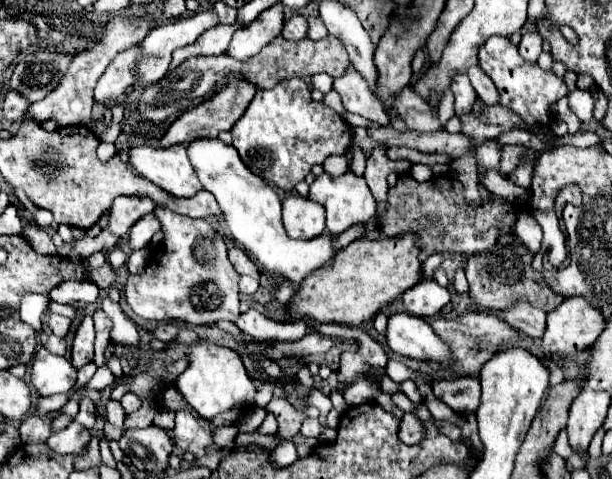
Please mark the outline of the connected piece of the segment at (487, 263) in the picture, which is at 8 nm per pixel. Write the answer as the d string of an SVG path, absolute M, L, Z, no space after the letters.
M513 231L499 235L497 243L489 251L481 251L467 259L465 273L469 279L469 295L481 309L493 311L503 311L505 307L509 307L509 303L513 303L513 299L529 299L529 305L539 307L547 313L557 309L563 297L547 287L543 275L537 275L537 271L531 267L531 261L533 253Z

